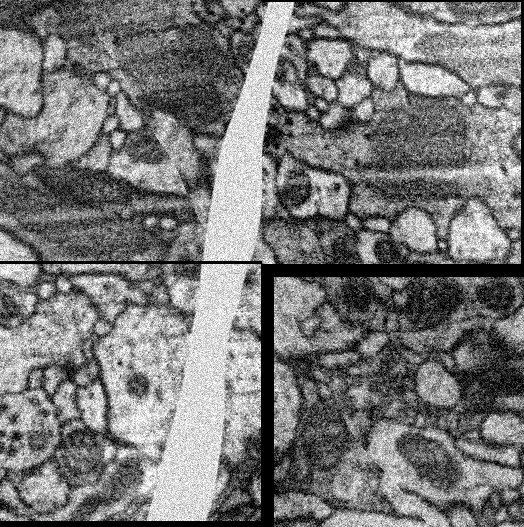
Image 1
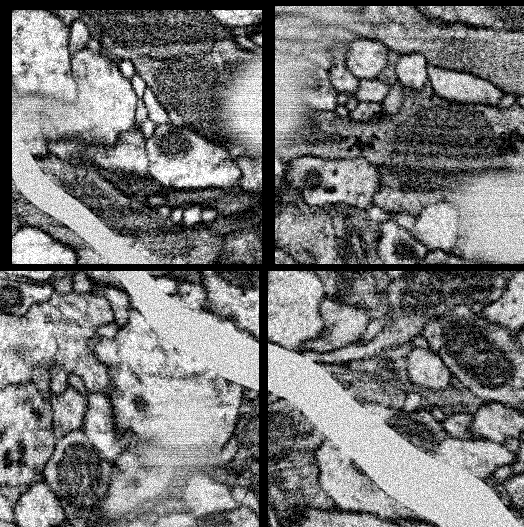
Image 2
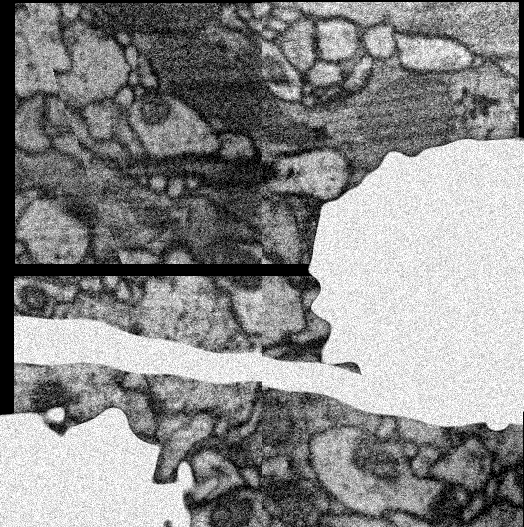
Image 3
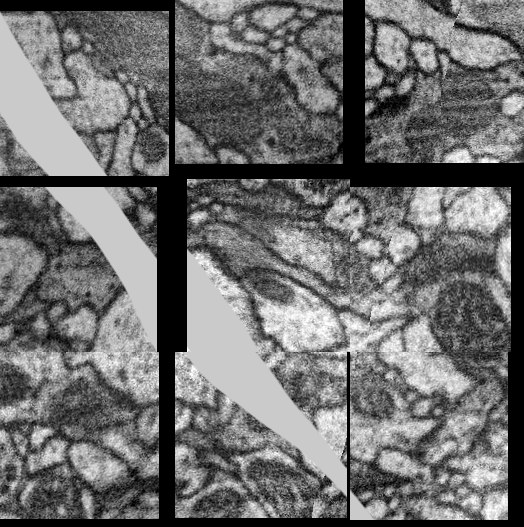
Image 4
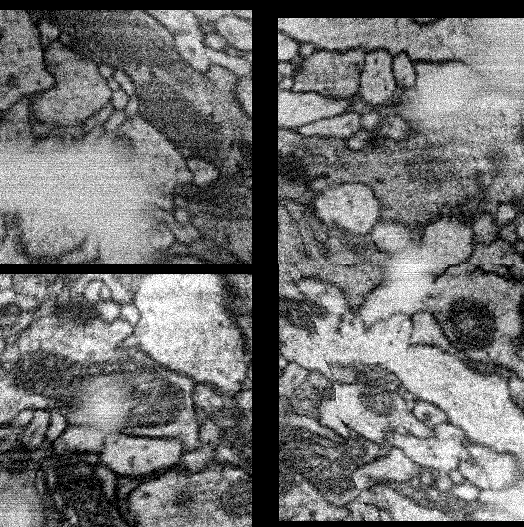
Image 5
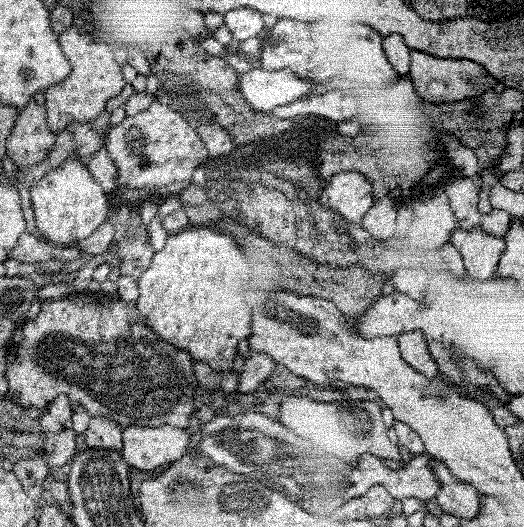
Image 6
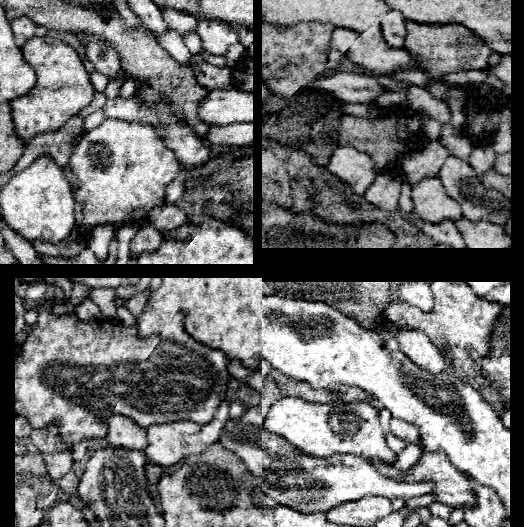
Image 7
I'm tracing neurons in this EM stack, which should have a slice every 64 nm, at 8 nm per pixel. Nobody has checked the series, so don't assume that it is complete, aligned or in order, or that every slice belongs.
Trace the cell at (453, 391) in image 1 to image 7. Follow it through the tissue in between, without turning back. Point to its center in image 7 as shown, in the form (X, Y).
(417, 345)

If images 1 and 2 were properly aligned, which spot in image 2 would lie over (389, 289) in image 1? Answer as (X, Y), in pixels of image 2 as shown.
(379, 277)

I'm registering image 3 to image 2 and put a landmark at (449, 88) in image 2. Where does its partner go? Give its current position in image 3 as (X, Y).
(418, 57)

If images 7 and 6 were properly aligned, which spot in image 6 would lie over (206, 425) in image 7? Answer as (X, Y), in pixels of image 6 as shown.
(179, 427)

